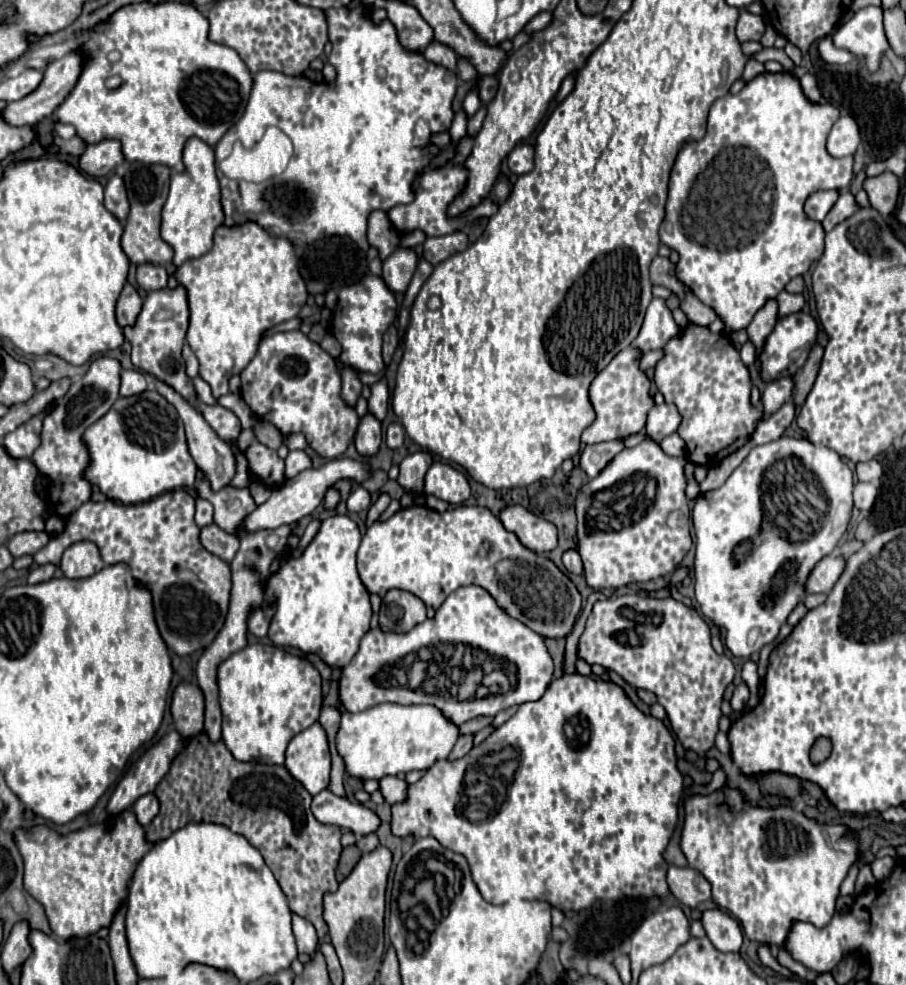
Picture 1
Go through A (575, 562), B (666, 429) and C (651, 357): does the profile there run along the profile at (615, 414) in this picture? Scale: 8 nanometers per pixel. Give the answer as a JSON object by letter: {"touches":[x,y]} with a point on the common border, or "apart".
{"A":"apart","B":{"touches":[645,418]},"C":{"touches":[640,366]}}

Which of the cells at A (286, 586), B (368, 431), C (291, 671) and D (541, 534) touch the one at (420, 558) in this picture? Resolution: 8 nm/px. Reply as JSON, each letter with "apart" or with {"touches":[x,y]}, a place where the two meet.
{"A":{"touches":[357,569]},"B":"apart","C":"apart","D":{"touches":[518,538]}}

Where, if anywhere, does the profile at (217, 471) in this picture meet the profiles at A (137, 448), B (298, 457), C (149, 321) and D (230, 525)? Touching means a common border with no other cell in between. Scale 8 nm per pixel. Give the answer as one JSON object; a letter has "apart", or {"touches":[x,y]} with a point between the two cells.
{"A":{"touches":[183,426]},"B":"apart","C":{"touches":[176,390]},"D":{"touches":[209,482]}}

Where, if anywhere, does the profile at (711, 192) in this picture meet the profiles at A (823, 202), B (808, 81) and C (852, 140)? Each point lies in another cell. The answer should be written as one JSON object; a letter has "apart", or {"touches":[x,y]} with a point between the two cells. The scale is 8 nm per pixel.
{"A":{"touches":[812,194]},"B":{"touches":[805,93]},"C":{"touches":[826,142]}}

